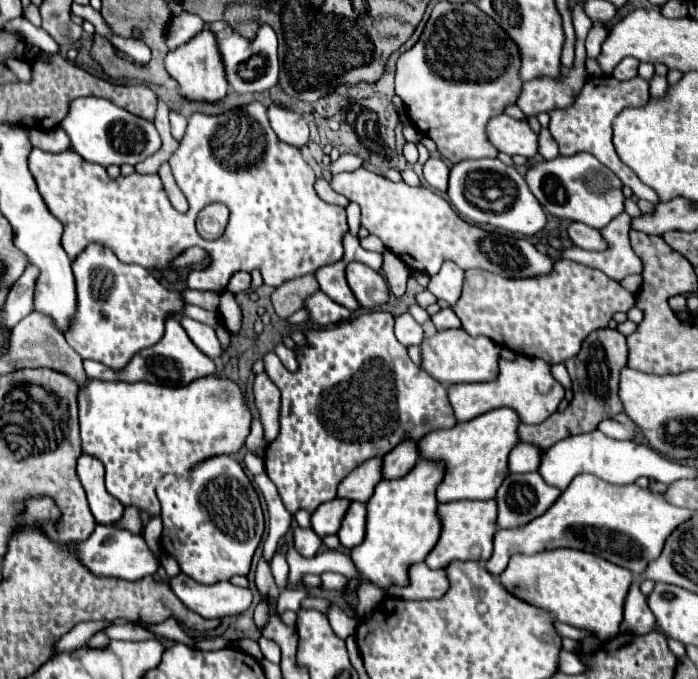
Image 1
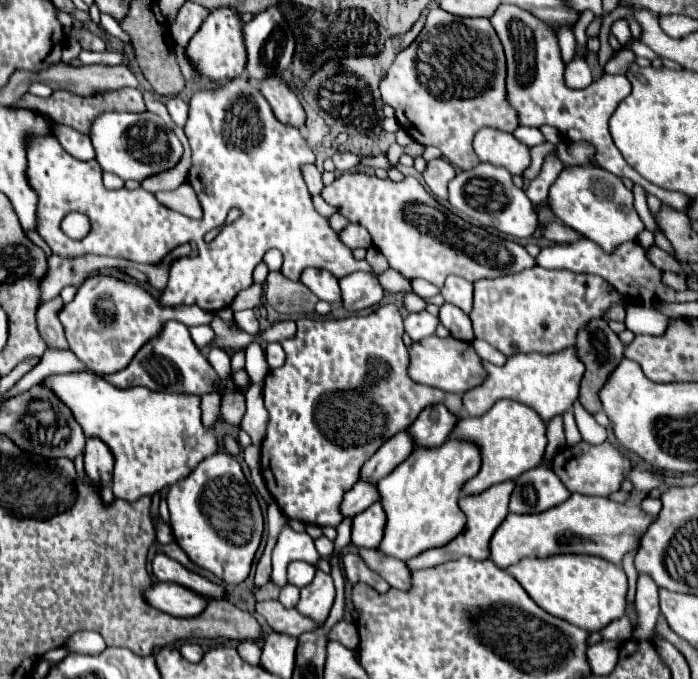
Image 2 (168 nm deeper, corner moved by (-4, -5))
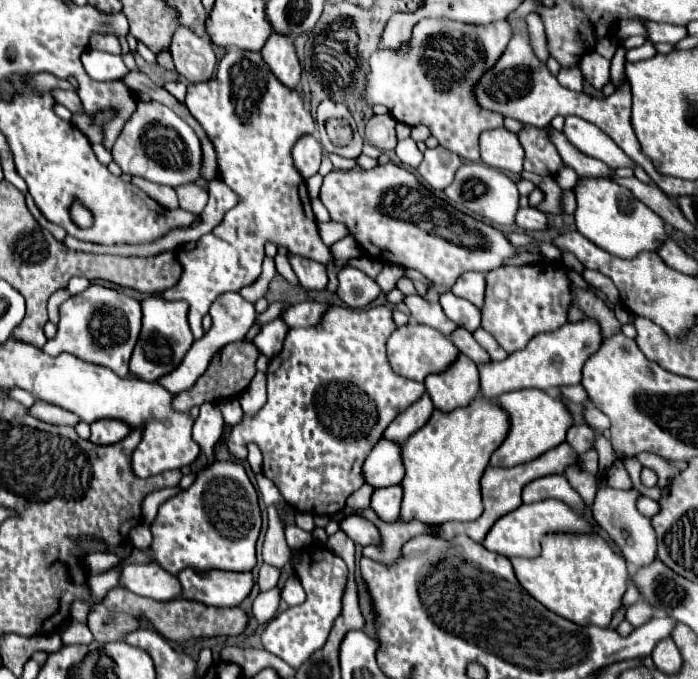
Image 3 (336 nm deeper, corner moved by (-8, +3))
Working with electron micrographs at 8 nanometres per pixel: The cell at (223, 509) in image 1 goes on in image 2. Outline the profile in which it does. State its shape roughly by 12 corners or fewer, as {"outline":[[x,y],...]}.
{"outline":[[214,453],[170,487],[172,535],[228,585],[262,539],[258,499]]}

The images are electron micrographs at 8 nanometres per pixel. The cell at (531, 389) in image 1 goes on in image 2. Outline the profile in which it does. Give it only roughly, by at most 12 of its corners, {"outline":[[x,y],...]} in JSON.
{"outline":[[576,347],[518,353],[462,401],[470,417],[498,399],[542,419],[578,399],[584,363]]}

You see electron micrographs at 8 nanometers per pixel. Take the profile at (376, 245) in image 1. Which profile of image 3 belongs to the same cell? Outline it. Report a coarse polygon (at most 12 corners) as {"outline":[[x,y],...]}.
{"outline":[[344,237],[330,249],[336,263],[328,265],[330,283],[326,289],[336,293],[336,273],[348,257],[360,257],[354,237]]}

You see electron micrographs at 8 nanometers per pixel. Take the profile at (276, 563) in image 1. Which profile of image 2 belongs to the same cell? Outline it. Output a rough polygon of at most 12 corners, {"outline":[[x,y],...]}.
{"outline":[[286,585],[280,591],[280,603],[286,609],[296,607],[298,587]]}

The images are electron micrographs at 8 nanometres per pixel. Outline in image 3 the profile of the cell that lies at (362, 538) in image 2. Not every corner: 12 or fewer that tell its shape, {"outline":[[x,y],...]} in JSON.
{"outline":[[402,487],[376,489],[370,507],[394,523],[400,513]]}

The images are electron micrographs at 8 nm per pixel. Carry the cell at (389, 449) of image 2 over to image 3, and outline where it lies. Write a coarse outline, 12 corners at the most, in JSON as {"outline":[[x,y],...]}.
{"outline":[[428,395],[402,411],[384,439],[402,445],[422,429],[434,407]]}

